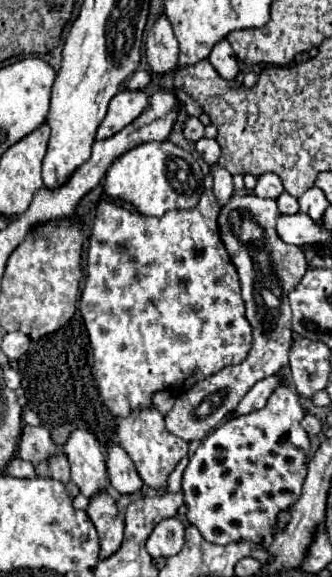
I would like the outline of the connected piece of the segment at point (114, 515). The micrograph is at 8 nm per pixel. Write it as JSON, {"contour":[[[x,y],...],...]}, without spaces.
{"contour":[[[97,491],[87,507],[87,515],[91,517],[99,539],[101,539],[101,555],[105,559],[113,555],[123,541],[123,517],[119,517],[115,501],[105,491]]]}

